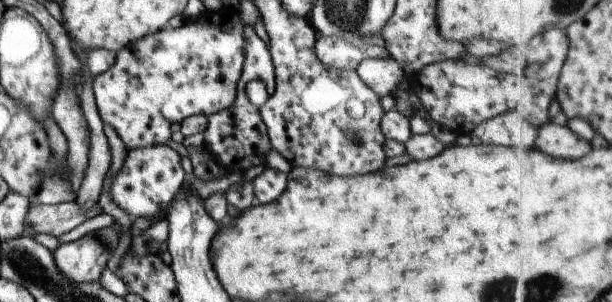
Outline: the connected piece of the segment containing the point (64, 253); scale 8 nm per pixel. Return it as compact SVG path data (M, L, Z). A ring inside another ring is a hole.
M89 233L79 240L60 244L54 251L54 263L56 267L72 281L76 283L96 283L102 280L102 271L106 269L106 264L111 257L110 248L106 247L100 239L94 239L94 235Z

